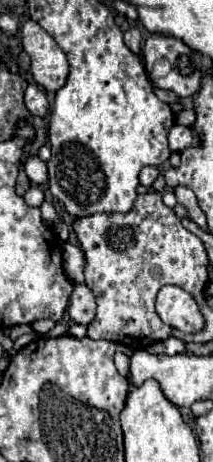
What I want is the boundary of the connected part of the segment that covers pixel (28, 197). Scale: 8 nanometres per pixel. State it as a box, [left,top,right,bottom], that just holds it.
[25,186,43,206]

